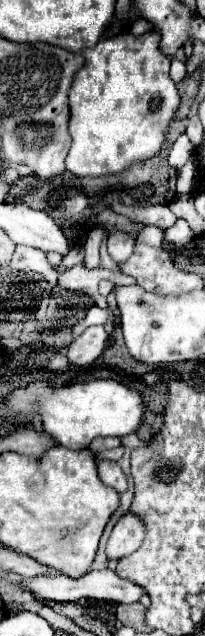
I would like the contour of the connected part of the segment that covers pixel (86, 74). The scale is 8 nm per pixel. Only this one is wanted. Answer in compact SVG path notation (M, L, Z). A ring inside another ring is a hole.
M160 32L140 36L118 34L82 50L84 66L74 74L68 92L68 132L72 146L66 170L74 176L106 176L154 156L164 144L164 132L180 104L168 74L170 58L160 52Z

